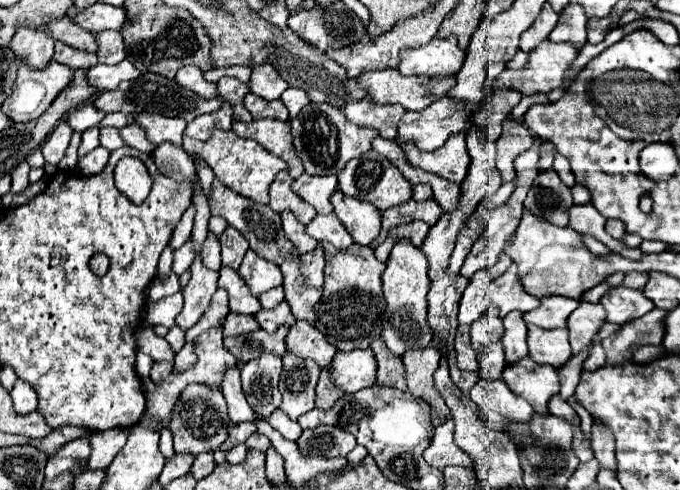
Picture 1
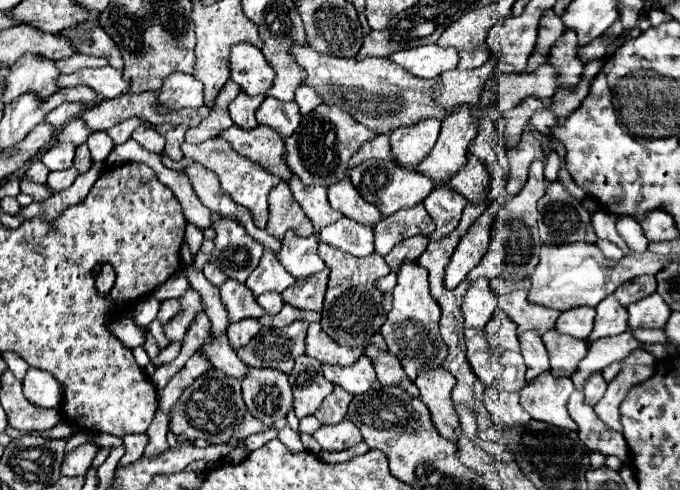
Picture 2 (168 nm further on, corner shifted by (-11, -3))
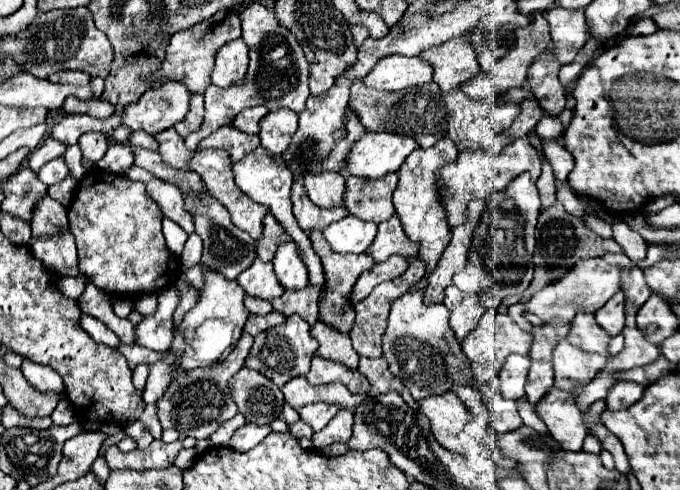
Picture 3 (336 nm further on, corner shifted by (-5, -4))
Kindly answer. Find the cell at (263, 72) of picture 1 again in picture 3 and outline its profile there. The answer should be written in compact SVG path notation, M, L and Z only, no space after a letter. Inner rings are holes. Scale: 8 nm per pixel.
M234 39L216 53L216 67L212 71L212 83L226 89L234 83L244 83L248 71L248 47L242 39Z

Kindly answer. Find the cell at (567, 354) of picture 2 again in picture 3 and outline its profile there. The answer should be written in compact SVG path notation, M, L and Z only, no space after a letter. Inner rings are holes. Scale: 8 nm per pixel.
M562 339L554 347L554 353L552 353L554 385L558 389L572 393L574 383L586 383L586 381L594 379L596 371L600 371L606 365L606 361L608 361L608 357L578 351L578 347L574 347L566 339Z

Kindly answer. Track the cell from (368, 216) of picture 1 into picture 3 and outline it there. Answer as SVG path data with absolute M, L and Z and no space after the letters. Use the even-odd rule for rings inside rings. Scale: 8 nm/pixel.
M322 171L320 175L306 175L304 187L308 197L322 209L334 209L344 207L344 195L346 195L346 183L340 173Z

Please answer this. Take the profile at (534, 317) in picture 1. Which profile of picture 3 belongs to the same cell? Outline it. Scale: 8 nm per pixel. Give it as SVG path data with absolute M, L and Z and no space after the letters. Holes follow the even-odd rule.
M578 311L578 315L570 323L570 331L568 331L566 339L572 345L576 345L576 347L580 347L584 351L608 355L606 345L610 341L610 335L598 327L598 323L594 321L592 313Z

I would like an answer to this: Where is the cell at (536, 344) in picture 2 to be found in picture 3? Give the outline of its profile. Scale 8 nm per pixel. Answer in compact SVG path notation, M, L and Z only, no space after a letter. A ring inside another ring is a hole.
M532 361L530 371L528 371L528 379L526 379L526 397L530 403L538 403L548 387L552 385L554 373L552 373L552 363L546 361Z

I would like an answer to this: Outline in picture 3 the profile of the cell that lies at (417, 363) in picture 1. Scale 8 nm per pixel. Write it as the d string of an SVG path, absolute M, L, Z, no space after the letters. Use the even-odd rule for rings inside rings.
M446 391L442 395L430 395L418 403L422 413L430 419L430 429L436 441L450 451L458 451L456 435L470 421L468 409L462 407L452 391Z

